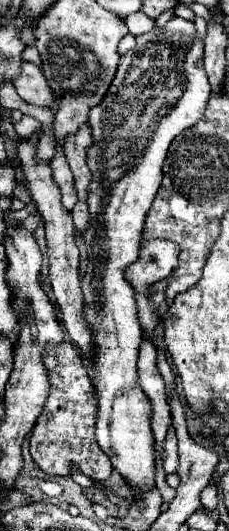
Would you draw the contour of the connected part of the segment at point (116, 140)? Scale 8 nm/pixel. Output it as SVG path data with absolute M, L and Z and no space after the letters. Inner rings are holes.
M171 18L163 28L155 28L147 34L137 36L137 44L129 50L117 68L117 74L101 104L91 108L89 128L93 134L93 144L87 150L87 164L91 168L91 184L87 194L89 204L89 224L85 228L87 242L87 270L83 274L83 316L91 330L95 342L95 352L91 358L93 368L93 394L97 398L97 424L95 436L103 452L111 458L113 468L123 476L127 486L137 500L141 494L155 488L155 438L151 430L151 402L147 394L139 390L137 376L137 354L143 342L143 330L139 326L135 290L125 280L123 272L129 264L139 258L141 232L145 226L147 210L161 186L163 162L171 140L201 120L207 100L211 96L211 86L203 70L203 42L197 38L195 24L183 18Z

